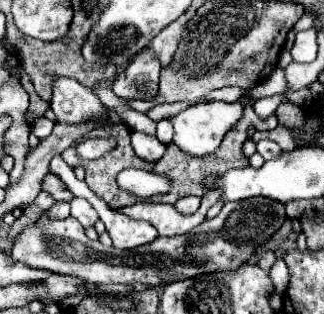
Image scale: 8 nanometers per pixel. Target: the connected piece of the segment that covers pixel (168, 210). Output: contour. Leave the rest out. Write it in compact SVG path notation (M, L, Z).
M213 193L201 197L201 207L197 209L197 213L193 213L189 217L177 213L173 205L155 205L155 203L147 203L147 201L145 203L135 203L131 207L123 207L119 211L129 213L131 217L137 217L137 219L153 221L153 225L159 227L163 237L177 237L177 235L185 235L193 227L197 227L205 219L207 209L211 205L215 205L215 201L217 201L217 197Z

